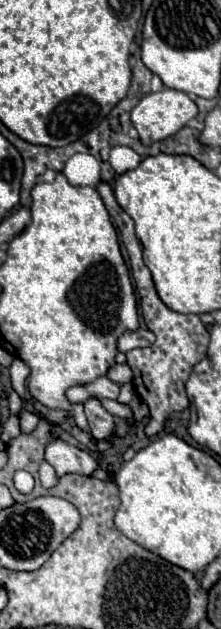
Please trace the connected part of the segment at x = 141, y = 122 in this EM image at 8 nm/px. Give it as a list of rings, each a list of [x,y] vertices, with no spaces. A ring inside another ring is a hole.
[[[164,88],[162,92],[152,92],[148,96],[144,96],[132,110],[132,124],[140,134],[140,142],[144,146],[150,146],[152,142],[164,140],[172,134],[176,134],[180,128],[184,128],[188,124],[188,120],[192,120],[198,114],[198,106],[190,100],[190,96],[186,92],[180,90],[172,90],[172,88]]]

